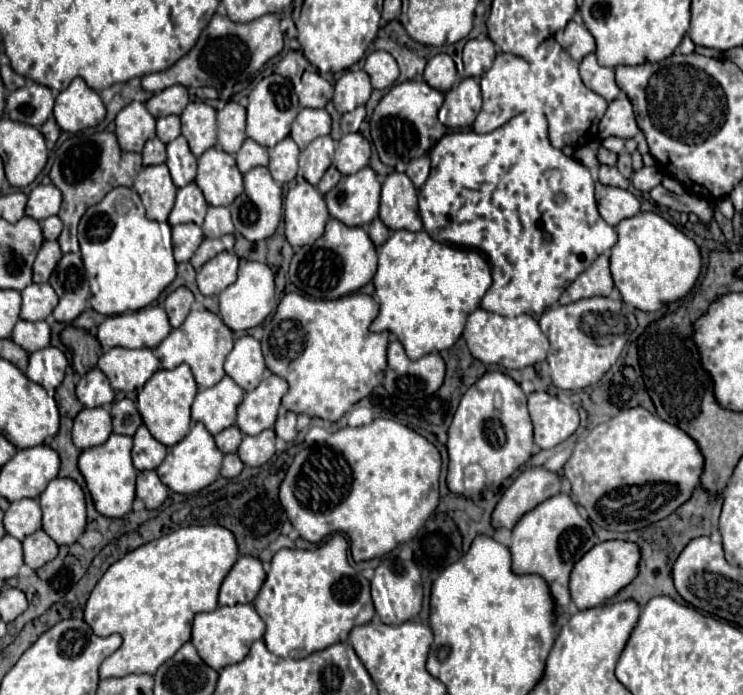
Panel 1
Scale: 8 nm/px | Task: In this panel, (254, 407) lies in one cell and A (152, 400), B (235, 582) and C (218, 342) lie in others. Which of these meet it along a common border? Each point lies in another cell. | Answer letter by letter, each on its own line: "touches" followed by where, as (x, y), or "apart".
A: apart
B: apart
C: apart

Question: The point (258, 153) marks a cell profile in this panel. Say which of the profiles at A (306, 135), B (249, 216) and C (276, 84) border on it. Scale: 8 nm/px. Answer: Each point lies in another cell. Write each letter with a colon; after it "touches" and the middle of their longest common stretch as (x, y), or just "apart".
A: apart
B: touches (254, 167)
C: touches (257, 142)

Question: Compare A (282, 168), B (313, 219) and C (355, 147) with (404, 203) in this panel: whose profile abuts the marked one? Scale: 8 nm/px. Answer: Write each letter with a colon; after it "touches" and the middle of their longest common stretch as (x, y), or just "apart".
A: apart
B: apart
C: apart

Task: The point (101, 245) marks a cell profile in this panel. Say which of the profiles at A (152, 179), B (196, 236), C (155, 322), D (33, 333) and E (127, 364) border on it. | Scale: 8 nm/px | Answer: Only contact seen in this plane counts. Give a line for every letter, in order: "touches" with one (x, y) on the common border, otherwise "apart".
A: touches (145, 208)
B: touches (172, 246)
C: touches (130, 311)
D: apart
E: apart

